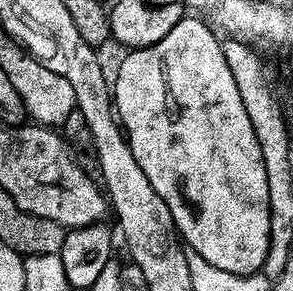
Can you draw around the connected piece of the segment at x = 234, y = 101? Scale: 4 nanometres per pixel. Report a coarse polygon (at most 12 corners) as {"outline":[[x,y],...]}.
{"outline":[[209,23],[128,50],[114,110],[186,247],[257,275],[267,156]]}

